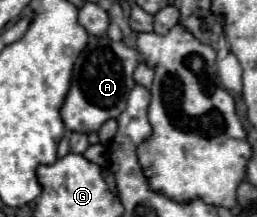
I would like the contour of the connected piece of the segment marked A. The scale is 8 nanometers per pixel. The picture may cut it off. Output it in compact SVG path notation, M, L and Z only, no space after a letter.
M90 35L88 45L82 49L74 65L70 91L60 107L60 115L64 119L66 129L92 133L98 131L104 121L116 119L126 109L128 93L136 85L132 79L136 65L138 65L138 55L132 47L126 47L124 43L116 43L106 35L102 37Z

